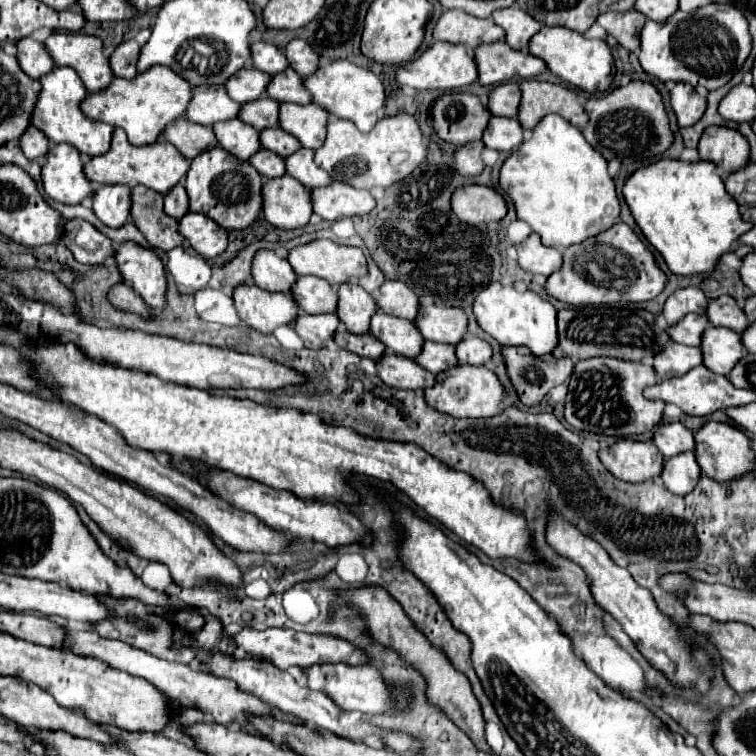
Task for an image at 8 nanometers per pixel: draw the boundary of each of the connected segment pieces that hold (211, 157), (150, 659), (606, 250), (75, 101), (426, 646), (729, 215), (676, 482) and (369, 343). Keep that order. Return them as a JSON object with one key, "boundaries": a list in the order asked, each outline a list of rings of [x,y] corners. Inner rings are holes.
{"boundaries":[[[[213,147],[191,161],[185,189],[191,211],[205,213],[225,229],[245,229],[261,213],[261,185],[261,175],[247,161],[233,157],[221,147]]],[[[69,629],[69,645],[65,645],[65,649],[71,649],[79,655],[93,655],[93,657],[113,665],[115,669],[121,669],[121,671],[125,671],[133,677],[141,677],[141,679],[153,683],[157,689],[161,689],[163,693],[167,693],[173,701],[177,701],[181,705],[211,711],[217,723],[237,721],[243,727],[245,725],[245,713],[261,715],[261,713],[269,711],[269,707],[265,703],[261,703],[257,697],[253,697],[245,691],[239,691],[237,685],[229,679],[215,677],[211,673],[205,673],[199,667],[161,661],[159,657],[153,657],[151,653],[145,653],[143,649],[133,649],[133,645],[125,645],[123,641],[101,637],[95,631],[71,631]]],[[[623,221],[597,237],[565,247],[561,269],[545,281],[547,295],[567,305],[611,305],[617,301],[641,303],[655,299],[663,287],[665,273],[657,267],[653,253]]],[[[55,67],[45,77],[41,77],[39,83],[41,83],[41,91],[37,95],[37,105],[33,109],[31,125],[41,129],[51,143],[69,143],[75,149],[79,149],[79,153],[83,155],[95,157],[107,153],[113,127],[101,121],[93,121],[81,113],[79,103],[87,95],[87,89],[83,81],[77,77],[77,73],[71,67]]],[[[361,585],[357,589],[341,591],[339,595],[361,609],[361,613],[367,619],[369,631],[377,643],[381,643],[387,649],[397,651],[405,663],[409,663],[413,669],[419,671],[419,675],[423,677],[423,681],[427,685],[425,695],[427,695],[429,703],[437,705],[475,743],[475,747],[479,751],[483,751],[487,755],[495,755],[495,751],[489,747],[489,743],[485,739],[485,719],[481,713],[481,705],[479,705],[477,697],[473,695],[469,679],[461,671],[455,669],[455,665],[449,661],[449,657],[439,647],[435,647],[431,641],[427,641],[427,637],[421,631],[415,629],[411,619],[405,615],[403,607],[381,585]]],[[[659,159],[639,167],[625,181],[623,197],[647,241],[677,275],[711,271],[719,255],[731,251],[737,239],[751,229],[741,219],[739,205],[725,191],[717,167],[709,161],[685,163],[681,159]]],[[[679,453],[677,457],[667,459],[661,471],[663,485],[675,495],[687,495],[689,489],[697,485],[699,477],[701,471],[695,461],[695,453]]],[[[339,329],[337,335],[333,335],[333,341],[341,347],[347,349],[351,353],[357,353],[359,357],[367,357],[367,359],[379,359],[385,351],[385,345],[381,345],[381,341],[377,341],[371,333],[363,333],[363,335],[353,335],[349,331]]]]}

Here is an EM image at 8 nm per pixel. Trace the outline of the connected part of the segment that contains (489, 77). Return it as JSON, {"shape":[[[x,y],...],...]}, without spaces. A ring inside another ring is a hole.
{"shape":[[[505,41],[479,45],[475,49],[475,65],[481,85],[497,85],[515,77],[537,77],[545,63],[525,51],[513,51]]]}

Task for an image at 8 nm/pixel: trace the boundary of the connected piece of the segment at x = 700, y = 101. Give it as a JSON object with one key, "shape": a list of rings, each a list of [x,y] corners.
{"shape":[[[675,83],[675,87],[671,89],[671,107],[679,127],[693,125],[705,113],[705,95],[701,95],[687,83]]]}

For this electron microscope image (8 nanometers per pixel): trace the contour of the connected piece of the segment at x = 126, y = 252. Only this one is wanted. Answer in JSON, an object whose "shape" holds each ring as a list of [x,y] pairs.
{"shape":[[[123,241],[115,253],[117,269],[125,283],[129,283],[151,309],[163,307],[167,291],[163,261],[151,251],[133,241]]]}

